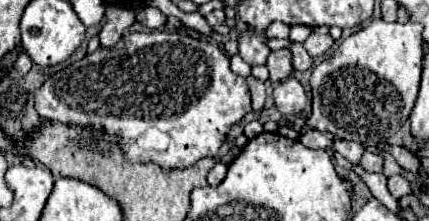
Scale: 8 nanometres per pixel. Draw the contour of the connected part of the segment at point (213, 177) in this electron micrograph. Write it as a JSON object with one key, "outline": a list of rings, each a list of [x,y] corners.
{"outline":[[[216,162],[216,166],[214,166],[212,172],[208,174],[208,184],[210,184],[210,186],[218,186],[218,184],[224,180],[224,176],[226,176],[226,164]]]}

